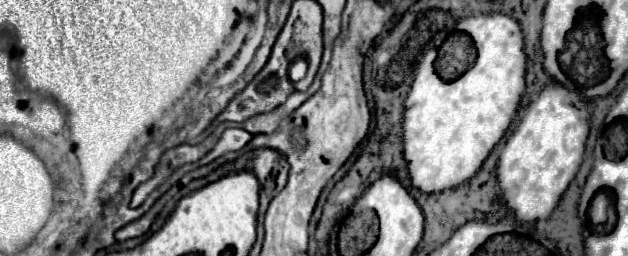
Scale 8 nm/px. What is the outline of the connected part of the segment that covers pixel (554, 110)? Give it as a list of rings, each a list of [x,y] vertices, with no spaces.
[[[548,84],[508,138],[498,164],[496,192],[520,222],[546,220],[576,176],[588,138],[588,104],[560,84]]]

